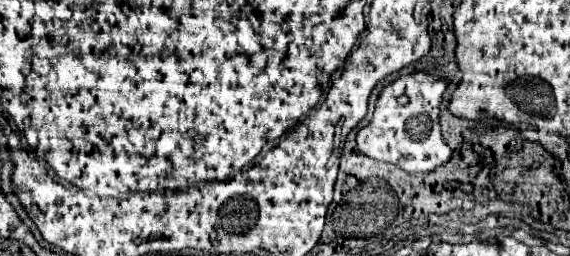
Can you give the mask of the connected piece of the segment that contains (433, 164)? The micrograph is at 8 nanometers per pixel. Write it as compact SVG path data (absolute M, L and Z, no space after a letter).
M423 71L394 79L380 93L372 121L358 131L358 149L376 161L398 165L406 173L430 173L446 165L452 159L452 149L442 139L440 103L448 85L448 79Z

